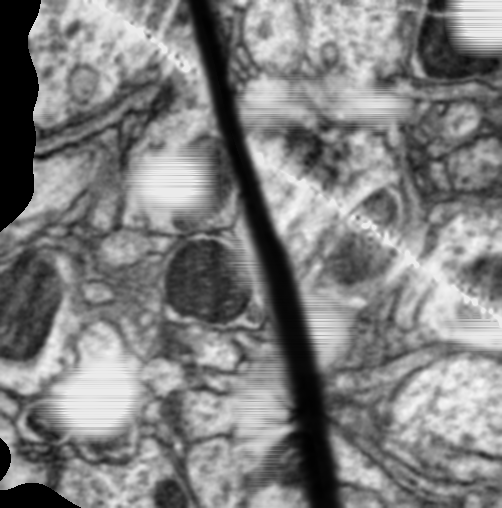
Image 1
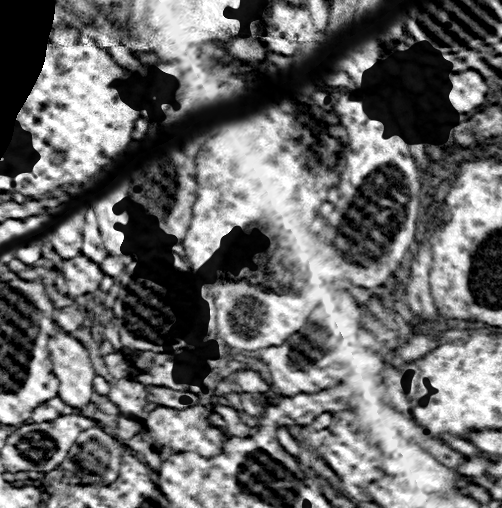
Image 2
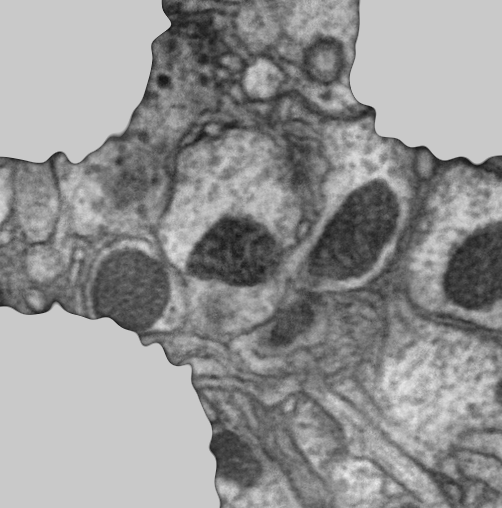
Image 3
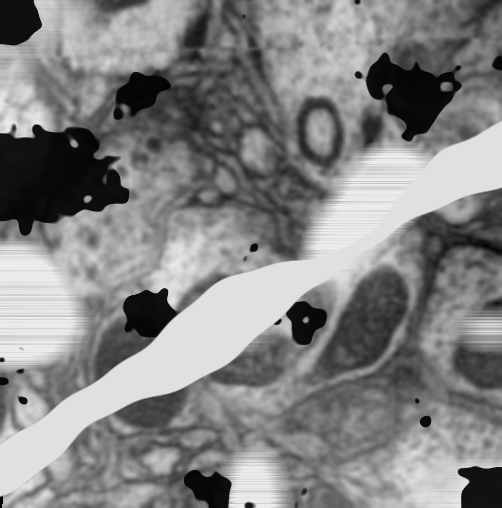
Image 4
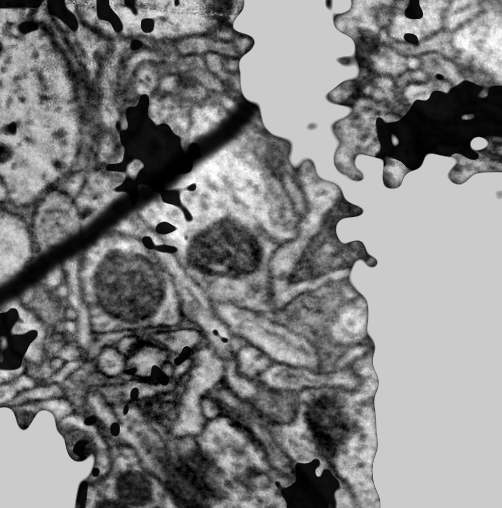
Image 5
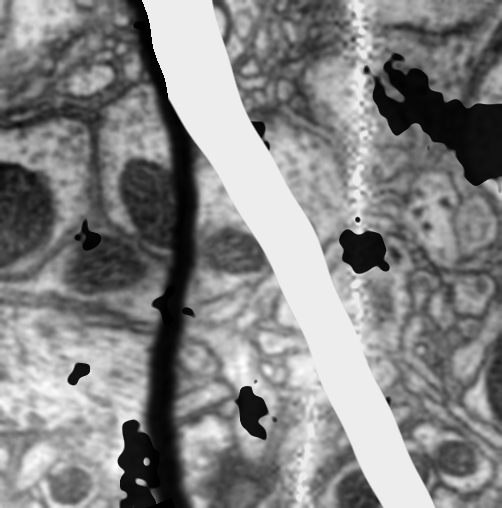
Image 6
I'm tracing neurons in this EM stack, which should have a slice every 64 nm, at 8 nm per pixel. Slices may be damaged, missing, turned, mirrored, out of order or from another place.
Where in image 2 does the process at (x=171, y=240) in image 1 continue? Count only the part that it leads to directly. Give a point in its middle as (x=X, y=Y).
(x=113, y=265)

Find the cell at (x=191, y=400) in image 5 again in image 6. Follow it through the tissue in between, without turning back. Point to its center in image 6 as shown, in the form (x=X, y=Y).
(x=239, y=358)

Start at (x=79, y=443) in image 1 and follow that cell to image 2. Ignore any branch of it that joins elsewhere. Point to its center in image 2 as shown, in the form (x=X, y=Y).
(x=94, y=459)

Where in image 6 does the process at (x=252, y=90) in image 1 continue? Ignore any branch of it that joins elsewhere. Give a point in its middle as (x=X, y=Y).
(x=262, y=43)

